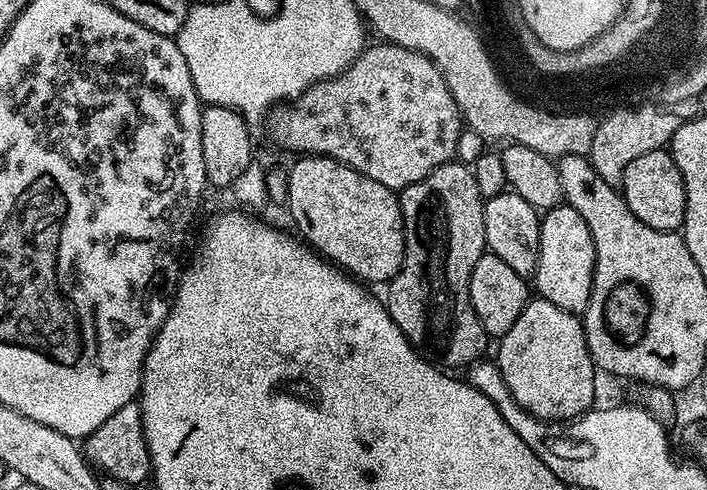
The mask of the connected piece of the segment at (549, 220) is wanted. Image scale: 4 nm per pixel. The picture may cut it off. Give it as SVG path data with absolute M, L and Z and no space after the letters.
M561 203L557 208L547 209L540 217L540 237L538 238L538 266L534 277L534 288L538 291L539 299L554 302L567 312L583 314L590 302L590 290L594 278L594 238L590 238L590 230L586 221L578 215L569 204Z

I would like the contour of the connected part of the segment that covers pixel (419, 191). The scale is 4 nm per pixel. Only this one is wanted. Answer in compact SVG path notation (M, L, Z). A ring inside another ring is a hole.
M459 162L438 166L433 172L426 174L426 178L399 189L398 195L405 223L404 261L396 277L386 285L386 307L390 318L412 343L413 348L431 354L441 365L449 369L471 366L483 357L480 355L487 350L490 343L487 330L482 326L482 322L478 322L478 314L474 314L472 303L468 301L470 274L478 258L486 251L485 197L480 195L471 167ZM423 208L441 208L448 224L412 224L423 218Z

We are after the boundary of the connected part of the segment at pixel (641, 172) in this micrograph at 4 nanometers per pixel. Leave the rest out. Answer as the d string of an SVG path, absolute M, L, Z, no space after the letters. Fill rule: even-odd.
M667 147L650 150L650 154L642 154L624 168L624 177L620 179L619 191L624 197L626 206L638 222L646 222L654 230L680 232L684 227L686 214L686 186L682 178L682 170L674 162L671 151Z

